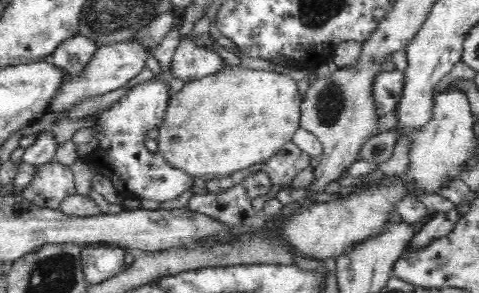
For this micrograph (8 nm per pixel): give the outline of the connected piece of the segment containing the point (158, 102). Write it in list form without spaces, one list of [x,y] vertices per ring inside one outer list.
[[[151,78],[133,86],[123,98],[115,101],[107,112],[98,114],[98,148],[84,157],[84,161],[96,172],[111,179],[117,193],[123,198],[133,197],[164,203],[178,199],[188,189],[194,187],[194,179],[189,174],[171,167],[161,155],[149,152],[145,147],[145,131],[163,122],[170,101],[167,81]]]

